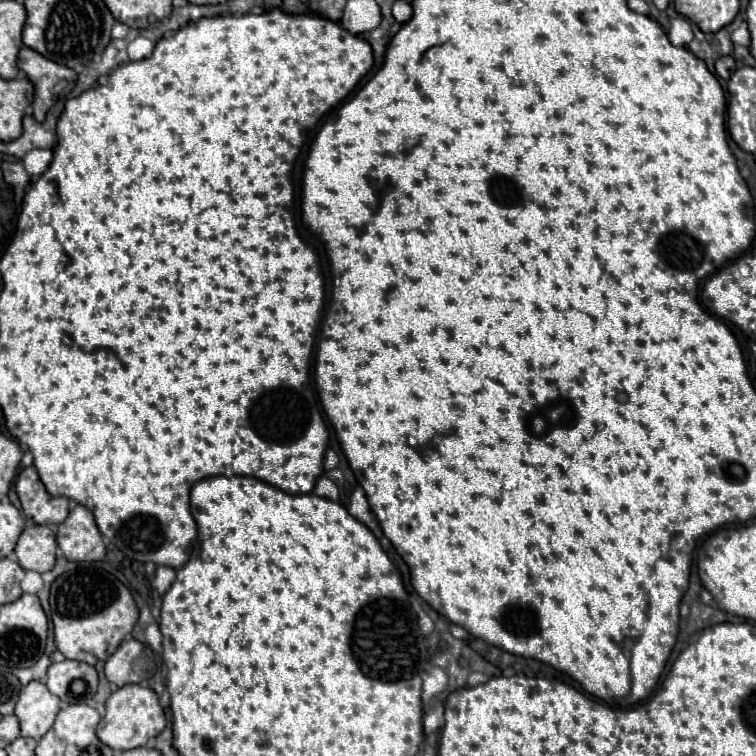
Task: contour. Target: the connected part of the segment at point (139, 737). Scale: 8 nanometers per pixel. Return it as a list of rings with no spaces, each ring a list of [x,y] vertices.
[[[129,684],[119,690],[115,690],[107,700],[107,714],[97,726],[97,738],[107,744],[111,750],[133,750],[141,748],[149,742],[149,738],[155,738],[165,728],[165,712],[159,704],[157,694],[151,688],[143,688],[139,684]]]

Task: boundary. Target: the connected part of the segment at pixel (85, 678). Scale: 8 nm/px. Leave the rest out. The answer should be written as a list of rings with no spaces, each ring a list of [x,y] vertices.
[[[63,660],[49,666],[47,688],[51,694],[59,696],[63,704],[89,702],[97,690],[97,672],[89,664]]]

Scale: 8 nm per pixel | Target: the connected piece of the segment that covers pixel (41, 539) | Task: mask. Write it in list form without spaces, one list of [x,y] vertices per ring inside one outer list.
[[[27,526],[15,546],[23,570],[47,572],[55,566],[55,534],[49,526]]]

